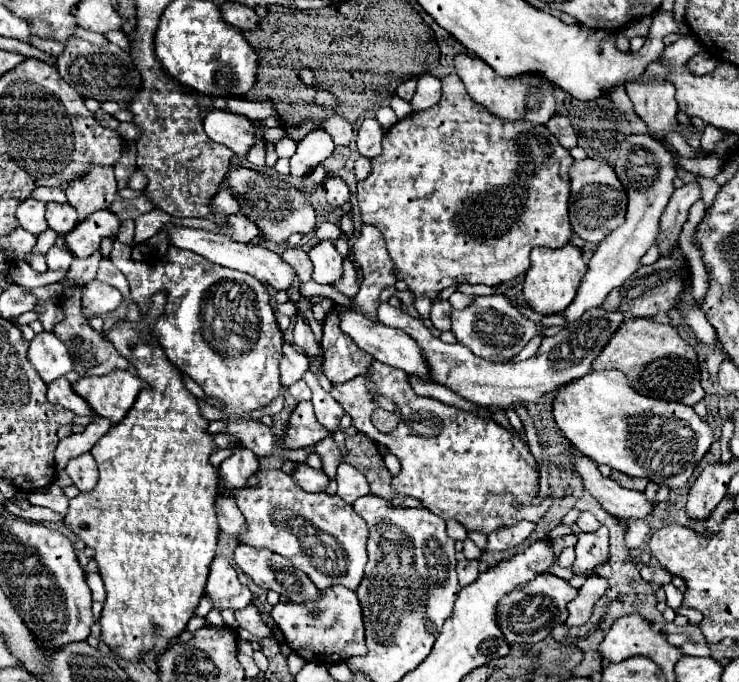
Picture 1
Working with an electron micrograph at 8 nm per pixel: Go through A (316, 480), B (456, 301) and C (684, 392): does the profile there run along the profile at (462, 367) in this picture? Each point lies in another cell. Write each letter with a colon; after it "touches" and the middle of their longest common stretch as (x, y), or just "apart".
A: apart
B: apart
C: touches (607, 343)

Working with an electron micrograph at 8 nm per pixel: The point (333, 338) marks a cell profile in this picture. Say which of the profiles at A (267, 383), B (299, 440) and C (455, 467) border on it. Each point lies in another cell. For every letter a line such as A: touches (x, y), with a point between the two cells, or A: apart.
A: apart
B: apart
C: touches (350, 379)

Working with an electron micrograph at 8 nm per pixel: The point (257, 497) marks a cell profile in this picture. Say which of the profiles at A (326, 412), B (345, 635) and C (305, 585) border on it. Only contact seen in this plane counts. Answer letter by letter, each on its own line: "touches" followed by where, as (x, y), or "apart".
A: apart
B: touches (340, 586)
C: touches (286, 559)

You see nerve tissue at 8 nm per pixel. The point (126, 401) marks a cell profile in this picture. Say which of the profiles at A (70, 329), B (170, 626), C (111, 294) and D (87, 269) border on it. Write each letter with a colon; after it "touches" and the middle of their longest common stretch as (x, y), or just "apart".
A: touches (106, 374)
B: touches (134, 400)
C: apart
D: apart

